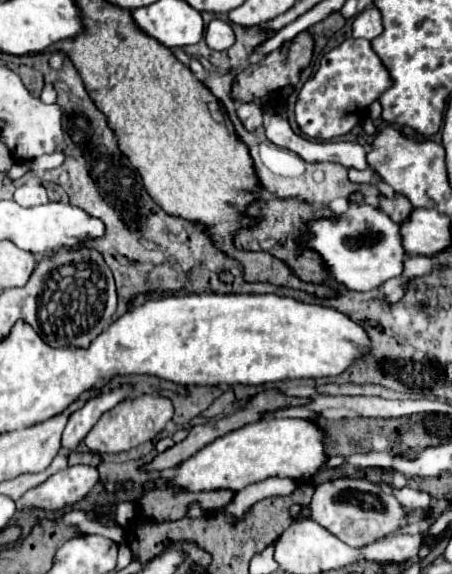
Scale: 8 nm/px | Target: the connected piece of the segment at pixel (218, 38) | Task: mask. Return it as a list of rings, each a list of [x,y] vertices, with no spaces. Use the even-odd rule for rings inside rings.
[[[214,19],[206,27],[204,39],[206,39],[210,49],[222,51],[222,49],[226,49],[226,47],[230,47],[234,43],[234,31],[232,31],[232,27],[228,23],[224,23],[220,19]]]

